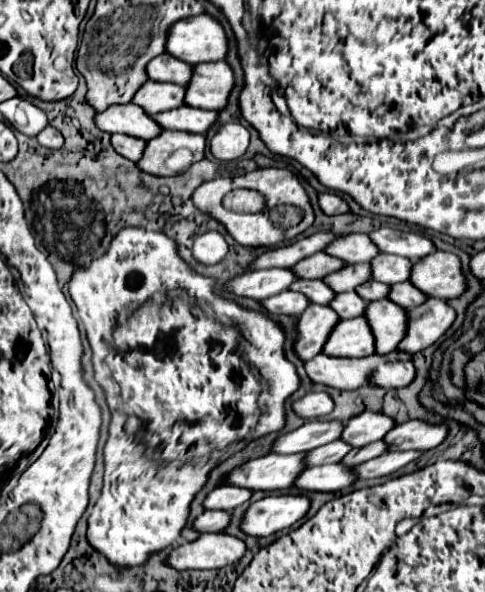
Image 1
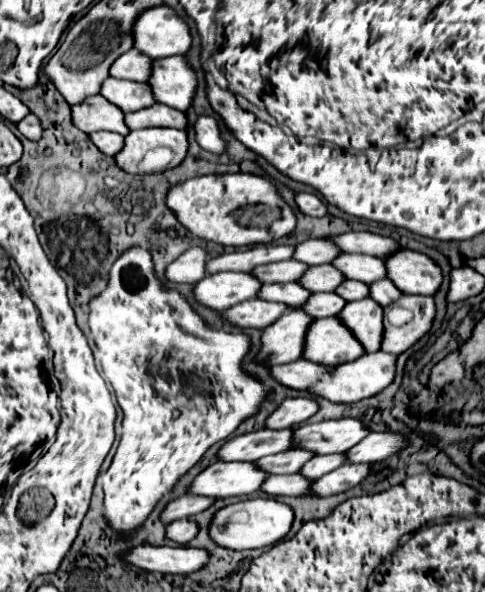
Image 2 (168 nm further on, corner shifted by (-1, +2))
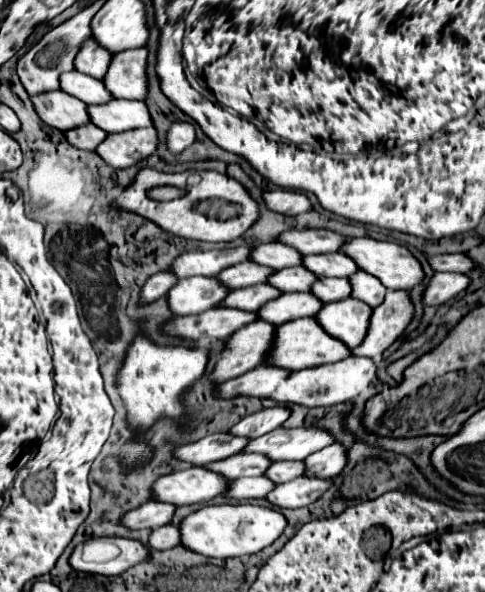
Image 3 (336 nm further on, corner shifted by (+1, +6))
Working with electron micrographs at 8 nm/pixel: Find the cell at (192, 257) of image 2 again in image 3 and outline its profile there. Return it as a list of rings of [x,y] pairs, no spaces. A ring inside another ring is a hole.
[[[168,270],[164,272],[158,272],[154,274],[150,280],[146,280],[146,284],[142,286],[142,294],[140,294],[140,304],[152,304],[156,302],[158,298],[162,298],[170,286],[174,286],[174,280],[176,276]]]

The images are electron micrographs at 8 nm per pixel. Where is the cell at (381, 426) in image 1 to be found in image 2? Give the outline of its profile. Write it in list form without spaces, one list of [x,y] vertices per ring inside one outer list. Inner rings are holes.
[[[338,418],[294,428],[294,442],[314,454],[346,452],[370,434],[370,426],[360,418]]]

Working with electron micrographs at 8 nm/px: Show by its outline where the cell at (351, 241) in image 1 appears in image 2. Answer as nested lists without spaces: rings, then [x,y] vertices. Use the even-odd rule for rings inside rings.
[[[312,238],[312,240],[304,240],[296,246],[294,258],[314,266],[314,264],[328,264],[334,258],[338,258],[340,254],[344,254],[344,252],[330,238]]]

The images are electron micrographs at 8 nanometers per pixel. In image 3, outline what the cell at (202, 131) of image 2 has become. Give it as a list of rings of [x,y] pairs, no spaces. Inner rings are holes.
[[[174,122],[166,134],[166,146],[172,154],[180,154],[196,140],[194,126],[190,122]]]

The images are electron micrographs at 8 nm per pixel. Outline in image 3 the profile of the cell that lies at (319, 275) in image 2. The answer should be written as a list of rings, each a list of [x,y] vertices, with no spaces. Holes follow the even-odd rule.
[[[292,266],[292,268],[282,268],[274,274],[270,274],[270,278],[266,280],[270,286],[274,286],[276,290],[282,290],[282,294],[286,292],[306,292],[310,290],[312,282],[316,280],[316,276],[312,272],[308,272],[304,266]]]

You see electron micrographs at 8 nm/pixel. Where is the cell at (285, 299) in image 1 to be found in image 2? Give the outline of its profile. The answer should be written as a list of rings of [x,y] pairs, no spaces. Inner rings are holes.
[[[252,298],[248,302],[242,302],[238,306],[232,306],[224,310],[224,318],[228,318],[232,324],[240,328],[266,328],[276,318],[280,318],[284,312],[288,312],[292,306],[280,304],[280,302],[268,302],[262,298]]]

